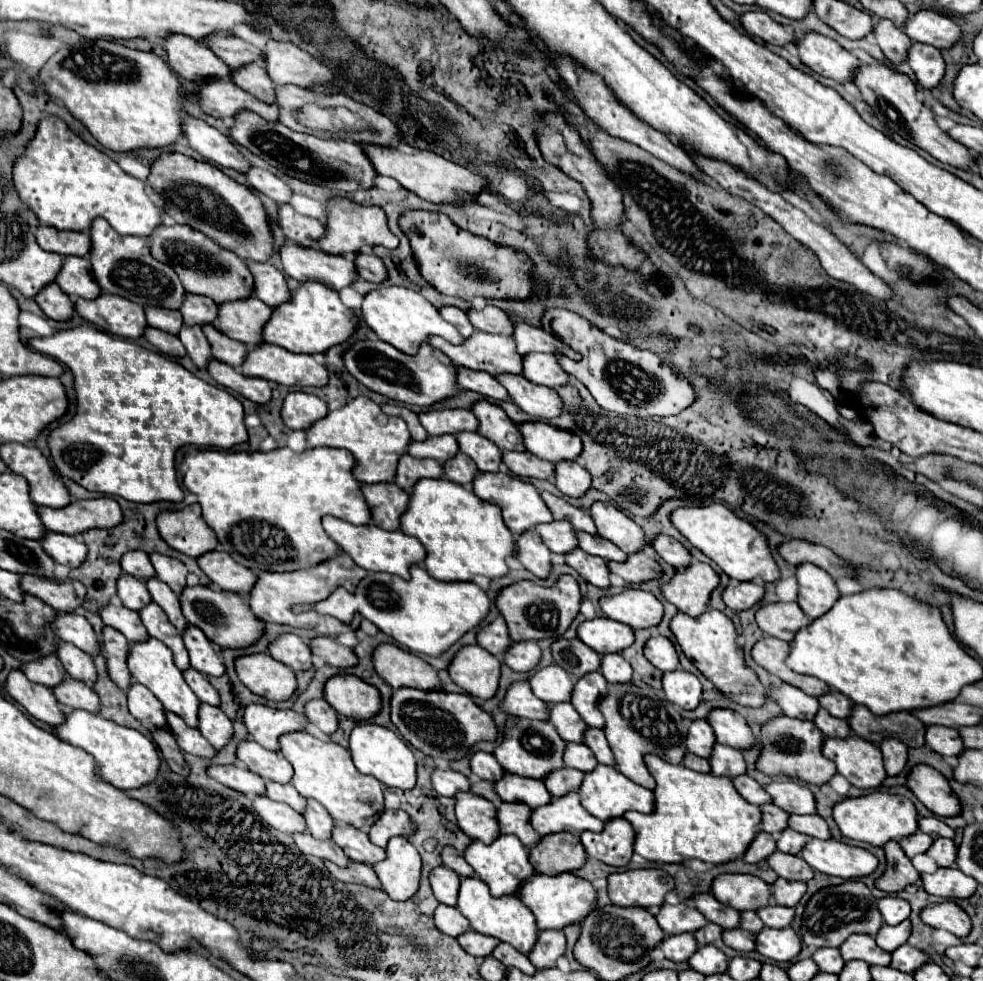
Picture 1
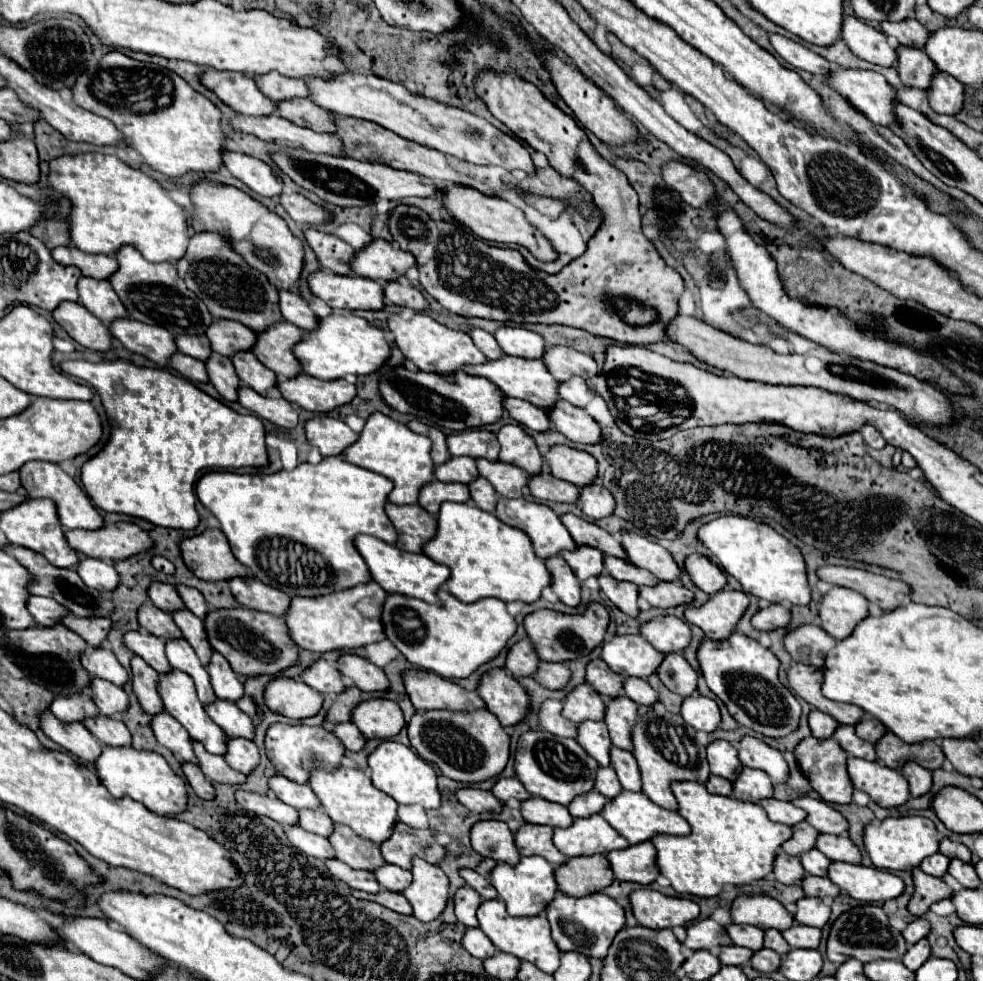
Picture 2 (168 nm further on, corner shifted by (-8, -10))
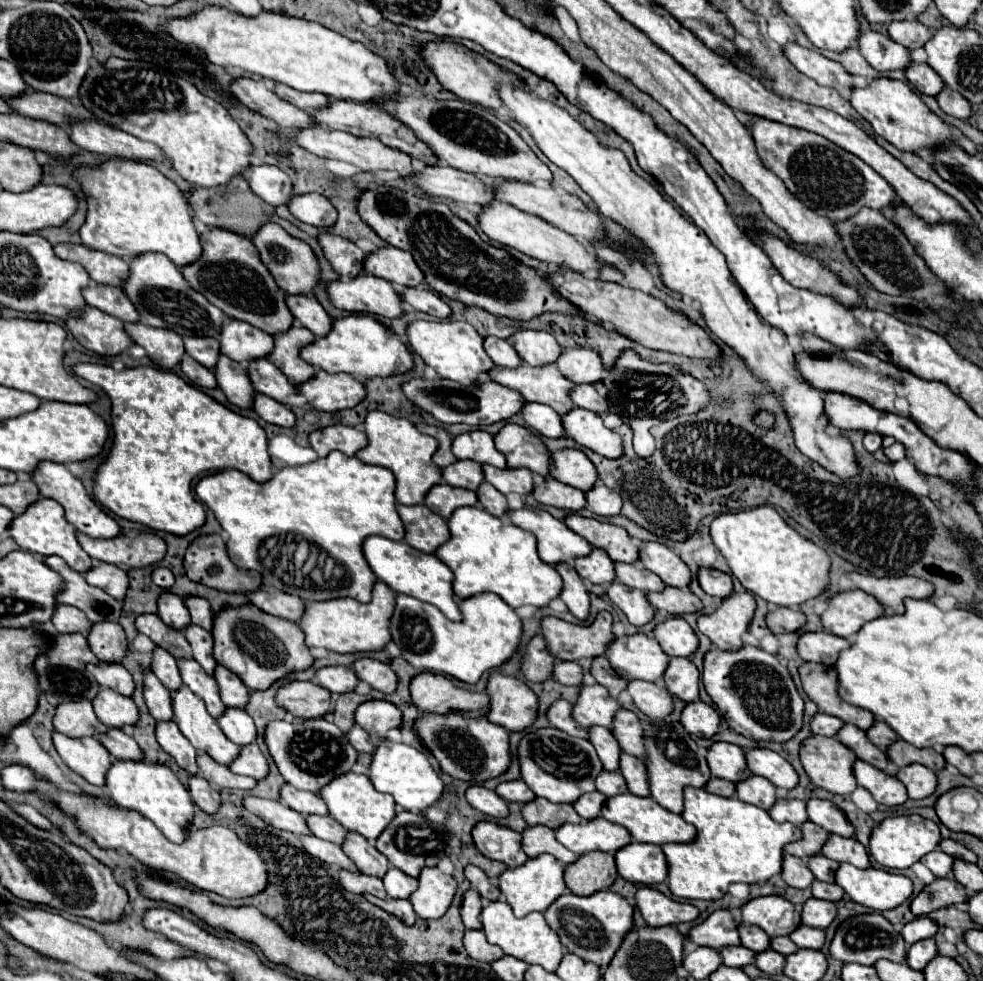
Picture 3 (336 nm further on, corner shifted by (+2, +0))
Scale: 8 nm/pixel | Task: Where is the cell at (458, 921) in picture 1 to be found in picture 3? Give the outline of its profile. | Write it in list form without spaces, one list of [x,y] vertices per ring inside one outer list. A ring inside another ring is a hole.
[[[465,930],[463,944],[465,944],[467,954],[475,960],[481,960],[481,962],[493,962],[503,956],[501,948],[487,942],[483,930]]]

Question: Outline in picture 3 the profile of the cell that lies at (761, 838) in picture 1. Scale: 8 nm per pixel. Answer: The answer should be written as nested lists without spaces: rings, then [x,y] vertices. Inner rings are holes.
[[[785,854],[785,862],[783,862],[783,870],[781,870],[781,878],[793,886],[793,888],[809,888],[813,878],[813,872],[807,868],[805,860],[801,858],[793,858],[791,854]]]

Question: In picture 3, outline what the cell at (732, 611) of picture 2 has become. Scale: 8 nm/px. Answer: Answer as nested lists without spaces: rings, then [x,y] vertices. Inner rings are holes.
[[[733,592],[729,598],[723,598],[721,604],[711,614],[701,614],[697,620],[699,630],[711,640],[711,644],[719,650],[737,650],[743,646],[741,636],[747,632],[747,624],[751,622],[755,612],[755,598],[749,592]]]

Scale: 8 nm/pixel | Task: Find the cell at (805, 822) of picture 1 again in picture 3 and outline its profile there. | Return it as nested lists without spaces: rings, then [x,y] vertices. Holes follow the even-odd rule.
[[[831,834],[827,838],[827,842],[825,842],[825,846],[821,848],[821,852],[831,860],[849,862],[849,864],[853,864],[857,868],[867,868],[869,866],[867,850],[855,838],[841,838],[837,834]]]

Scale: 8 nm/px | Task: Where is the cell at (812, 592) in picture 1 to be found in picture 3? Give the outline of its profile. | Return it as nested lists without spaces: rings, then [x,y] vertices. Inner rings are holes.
[[[843,590],[829,600],[827,610],[821,614],[821,622],[823,622],[823,628],[827,632],[831,632],[835,636],[841,636],[841,638],[851,638],[851,636],[855,636],[855,632],[865,622],[869,622],[873,618],[879,618],[881,614],[883,614],[881,604],[873,596],[869,596],[867,592],[863,592],[863,590]]]

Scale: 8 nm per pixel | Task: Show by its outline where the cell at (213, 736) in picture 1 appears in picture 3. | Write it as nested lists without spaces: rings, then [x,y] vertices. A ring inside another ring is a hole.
[[[249,744],[249,746],[241,746],[241,754],[237,754],[237,758],[229,764],[229,768],[235,774],[243,774],[243,776],[251,776],[255,780],[261,780],[267,776],[269,766],[265,756],[261,754],[261,750],[257,748],[257,744]]]

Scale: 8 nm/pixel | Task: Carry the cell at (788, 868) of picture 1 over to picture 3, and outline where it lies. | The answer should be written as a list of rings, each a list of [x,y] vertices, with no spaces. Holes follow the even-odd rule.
[[[813,880],[813,886],[811,886],[811,894],[815,898],[823,898],[823,900],[831,900],[831,902],[837,902],[843,898],[843,890],[841,886],[837,886],[835,882],[817,882]]]

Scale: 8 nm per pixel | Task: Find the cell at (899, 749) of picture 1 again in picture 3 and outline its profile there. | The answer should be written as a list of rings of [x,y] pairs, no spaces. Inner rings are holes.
[[[905,766],[905,770],[897,772],[897,778],[905,784],[909,798],[921,800],[929,796],[937,786],[937,776],[925,766]]]

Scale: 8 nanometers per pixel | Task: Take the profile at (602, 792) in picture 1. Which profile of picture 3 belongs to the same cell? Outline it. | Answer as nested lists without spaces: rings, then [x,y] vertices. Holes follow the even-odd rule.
[[[625,792],[625,794],[617,794],[613,798],[607,798],[605,806],[601,808],[601,816],[605,816],[613,824],[621,824],[623,828],[627,828],[635,842],[649,842],[649,844],[661,846],[667,842],[691,842],[695,838],[695,826],[685,822],[683,816],[657,806],[657,802],[653,802],[653,798],[649,798],[649,796],[643,798],[643,796]]]

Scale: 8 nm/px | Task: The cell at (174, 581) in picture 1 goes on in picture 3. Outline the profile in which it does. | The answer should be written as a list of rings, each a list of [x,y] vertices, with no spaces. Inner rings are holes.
[[[183,598],[189,614],[191,614],[191,622],[205,628],[205,630],[211,630],[213,626],[213,612],[211,612],[211,606],[205,598]]]

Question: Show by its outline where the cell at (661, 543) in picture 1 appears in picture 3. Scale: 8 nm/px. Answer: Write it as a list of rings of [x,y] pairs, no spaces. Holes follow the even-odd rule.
[[[699,568],[697,582],[709,596],[715,596],[715,598],[725,598],[733,590],[731,576],[713,568]]]

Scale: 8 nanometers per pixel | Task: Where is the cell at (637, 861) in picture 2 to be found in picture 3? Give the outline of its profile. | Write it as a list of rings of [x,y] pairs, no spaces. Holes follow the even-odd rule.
[[[631,842],[615,854],[617,872],[621,878],[645,886],[659,884],[667,878],[665,854],[659,846]]]

